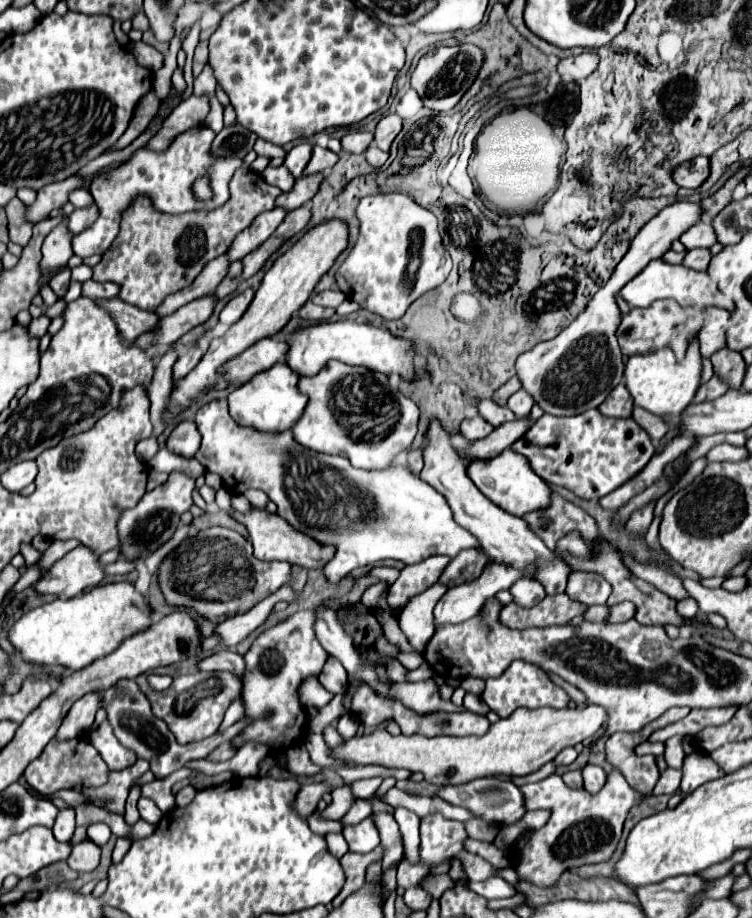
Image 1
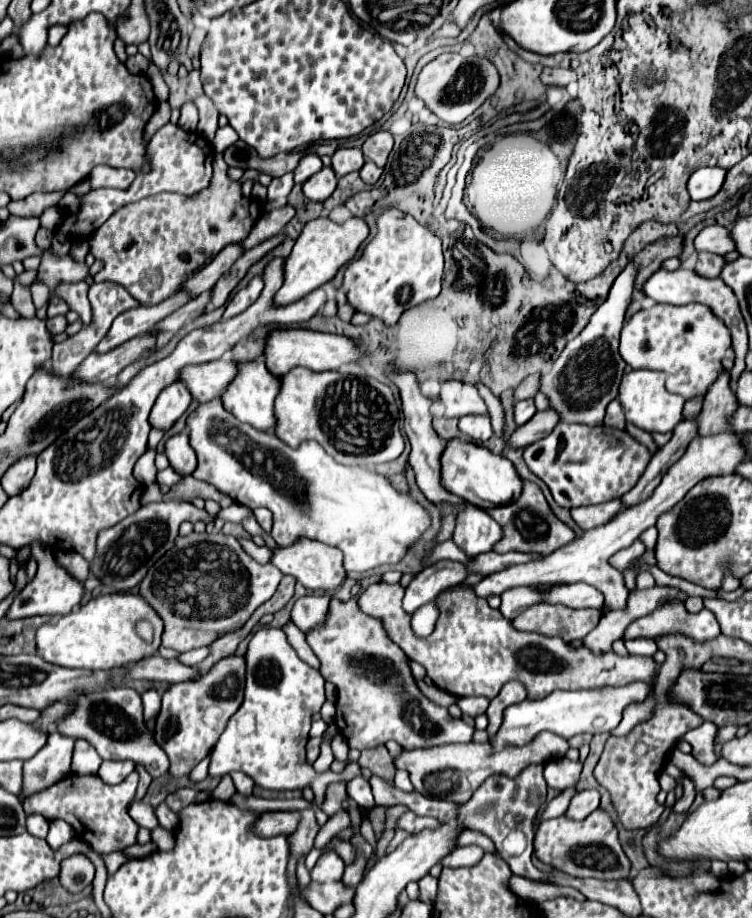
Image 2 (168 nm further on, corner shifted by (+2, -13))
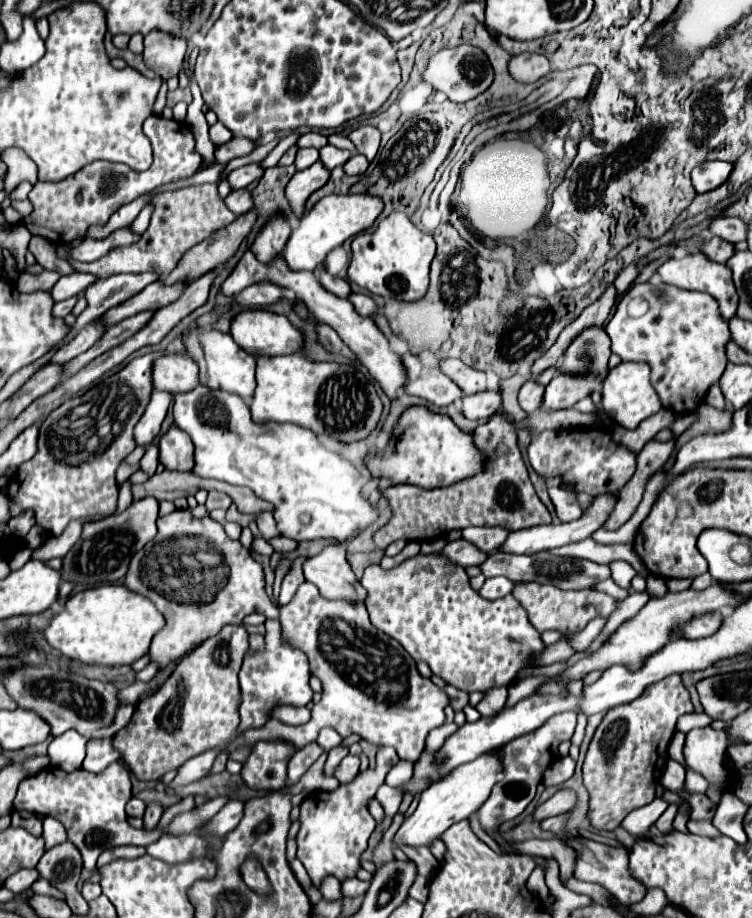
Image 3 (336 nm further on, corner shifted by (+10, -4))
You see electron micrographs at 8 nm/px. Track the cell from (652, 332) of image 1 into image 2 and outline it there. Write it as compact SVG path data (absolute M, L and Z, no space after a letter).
M655 303L649 309L637 311L623 327L621 331L621 357L627 365L633 369L657 369L665 371L667 377L667 391L677 393L683 399L693 399L697 395L705 395L709 387L717 381L717 377L723 373L723 353L731 347L731 333L727 325L705 305L701 303L687 303L687 305L663 305Z

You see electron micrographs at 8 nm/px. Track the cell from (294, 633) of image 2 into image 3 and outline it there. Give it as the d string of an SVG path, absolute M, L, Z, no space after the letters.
M175 510L173 514L161 516L157 520L157 528L159 534L131 558L125 586L137 594L147 596L165 616L165 626L153 636L149 650L151 660L155 660L159 668L165 668L171 660L181 658L193 646L215 636L225 624L241 624L251 612L259 612L267 618L279 618L278 604L271 602L265 594L261 564L241 542L231 540L219 522L211 520L209 516L197 520L189 514L189 510Z

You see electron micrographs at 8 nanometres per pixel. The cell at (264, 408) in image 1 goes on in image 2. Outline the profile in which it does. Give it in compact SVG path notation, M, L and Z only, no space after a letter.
M249 361L249 363L239 363L237 365L237 375L235 379L227 385L227 389L221 395L221 401L229 413L233 413L239 421L249 423L261 431L273 431L275 417L273 417L273 401L277 397L279 389L279 379L267 371L265 363L261 361Z

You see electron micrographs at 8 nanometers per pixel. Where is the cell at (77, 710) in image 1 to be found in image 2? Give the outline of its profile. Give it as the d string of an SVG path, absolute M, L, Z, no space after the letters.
M57 731L49 733L47 745L23 763L23 799L51 787L71 773L73 743L73 737L61 737Z

